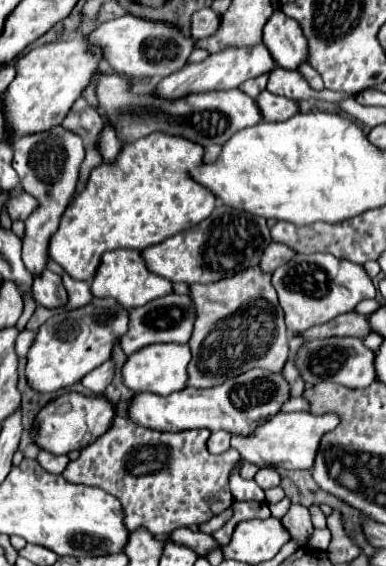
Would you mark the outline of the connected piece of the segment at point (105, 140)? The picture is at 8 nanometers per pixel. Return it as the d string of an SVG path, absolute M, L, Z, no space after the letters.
M106 127L106 129L100 133L98 147L100 147L102 157L104 157L106 161L114 159L114 157L118 155L118 151L122 149L122 145L124 145L124 143L120 143L120 141L118 141L118 137L116 137L116 133L114 133L114 129L112 129L112 127Z

